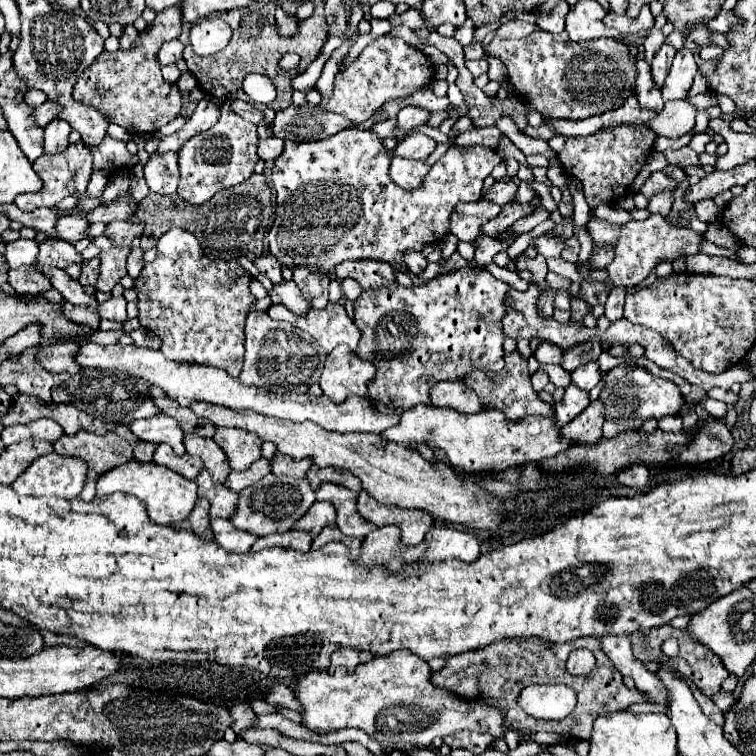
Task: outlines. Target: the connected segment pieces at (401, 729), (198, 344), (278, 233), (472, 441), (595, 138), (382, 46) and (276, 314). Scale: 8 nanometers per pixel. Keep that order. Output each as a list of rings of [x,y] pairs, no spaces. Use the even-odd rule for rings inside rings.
[[[398,650],[388,656],[374,656],[370,662],[350,670],[310,672],[296,688],[296,696],[304,706],[304,724],[310,730],[330,732],[342,728],[360,728],[380,744],[410,742],[428,748],[434,738],[444,738],[460,730],[488,732],[502,740],[508,732],[504,714],[496,706],[480,698],[456,698],[430,682],[432,668],[412,654]]]
[[[173,227],[162,235],[156,246],[156,260],[146,264],[140,276],[134,280],[138,292],[138,322],[144,330],[160,336],[162,352],[170,360],[194,362],[202,366],[216,366],[226,370],[230,376],[238,378],[244,360],[244,320],[256,302],[250,292],[252,274],[246,272],[238,260],[212,260],[204,258],[200,242],[181,228]]]
[[[342,130],[326,140],[318,140],[318,142],[286,142],[284,144],[284,152],[276,158],[274,162],[274,168],[272,168],[272,184],[276,188],[276,196],[278,196],[278,208],[276,208],[276,220],[272,224],[272,230],[268,232],[268,242],[270,242],[270,254],[274,254],[278,258],[278,262],[282,266],[288,266],[288,268],[294,268],[294,266],[314,266],[322,272],[328,272],[332,274],[336,264],[344,262],[344,260],[362,260],[362,258],[372,258],[372,260],[382,260],[382,262],[392,262],[396,260],[398,264],[402,264],[402,254],[404,250],[412,248],[412,250],[422,250],[426,244],[432,244],[432,242],[440,242],[448,232],[450,232],[450,214],[452,210],[456,208],[458,202],[478,202],[482,198],[482,184],[484,184],[484,178],[490,176],[490,172],[494,170],[494,166],[498,166],[502,162],[502,158],[498,156],[496,150],[492,148],[486,148],[486,146],[466,146],[466,148],[460,148],[460,146],[450,146],[446,150],[446,154],[440,158],[440,164],[434,164],[434,168],[430,170],[430,174],[426,176],[426,190],[412,190],[412,192],[406,192],[402,190],[400,186],[396,186],[390,176],[388,176],[388,168],[390,168],[390,162],[392,162],[394,154],[392,150],[388,150],[384,146],[384,138],[380,138],[376,132],[370,132],[370,130]]]
[[[414,406],[400,414],[400,424],[382,432],[386,440],[394,440],[402,446],[412,448],[414,442],[426,442],[430,448],[440,448],[446,452],[446,462],[458,470],[506,470],[518,462],[540,462],[552,458],[570,448],[560,434],[560,426],[554,426],[554,416],[526,416],[522,420],[508,420],[500,410],[482,410],[480,414],[458,414],[452,408],[438,406]]]
[[[620,124],[586,138],[566,138],[564,148],[558,152],[558,160],[566,176],[578,178],[582,182],[582,190],[590,208],[598,204],[612,204],[628,192],[634,178],[648,164],[654,138],[656,136],[648,126]]]
[[[380,36],[370,46],[366,46],[362,54],[342,70],[342,74],[336,74],[334,92],[332,96],[322,96],[320,106],[322,110],[340,114],[360,124],[368,120],[378,108],[382,108],[384,102],[398,96],[408,96],[430,84],[432,78],[434,66],[420,50],[408,46],[400,38]]]
[[[282,304],[270,306],[268,314],[270,314],[270,318],[274,318],[274,320],[286,320],[286,322],[290,322],[290,324],[300,322],[300,316],[294,316],[294,314],[292,314],[290,310],[286,310],[286,306],[282,306]]]

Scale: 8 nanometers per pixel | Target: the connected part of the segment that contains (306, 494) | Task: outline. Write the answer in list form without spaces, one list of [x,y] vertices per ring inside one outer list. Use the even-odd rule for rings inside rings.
[[[268,474],[262,478],[262,486],[250,486],[248,490],[240,492],[240,500],[236,506],[236,514],[230,518],[232,524],[240,530],[246,530],[256,536],[268,536],[276,532],[288,532],[302,514],[314,504],[316,494],[310,488],[308,480],[294,480],[290,476],[276,476]]]

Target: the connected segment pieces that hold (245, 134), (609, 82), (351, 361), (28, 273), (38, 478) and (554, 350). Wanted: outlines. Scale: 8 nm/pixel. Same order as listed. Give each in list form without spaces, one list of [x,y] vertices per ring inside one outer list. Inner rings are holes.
[[[222,106],[222,116],[216,126],[210,130],[190,138],[182,150],[178,152],[180,162],[180,184],[178,194],[190,204],[202,204],[212,198],[218,190],[230,188],[234,184],[242,184],[242,180],[254,174],[254,166],[258,162],[256,156],[256,126],[248,120],[240,118],[230,110],[230,106]]]
[[[536,30],[522,40],[492,38],[486,56],[500,58],[508,68],[508,82],[544,118],[584,120],[616,110],[636,86],[636,60],[626,44],[618,40],[570,42],[568,34]]]
[[[338,346],[327,356],[320,388],[326,396],[330,396],[330,400],[344,402],[350,394],[366,396],[366,386],[374,374],[376,368],[372,362],[360,360],[348,346]]]
[[[22,266],[22,268],[10,270],[8,282],[16,290],[16,294],[20,294],[20,296],[24,296],[24,294],[36,296],[36,294],[48,292],[52,288],[48,278],[44,278],[40,272],[36,272],[34,266]]]
[[[56,452],[36,458],[26,472],[22,472],[12,488],[24,496],[56,494],[62,498],[76,498],[86,482],[86,462],[82,458],[58,456]]]
[[[538,342],[536,350],[534,350],[534,358],[540,362],[540,364],[560,364],[562,360],[562,348],[554,346],[552,342]]]

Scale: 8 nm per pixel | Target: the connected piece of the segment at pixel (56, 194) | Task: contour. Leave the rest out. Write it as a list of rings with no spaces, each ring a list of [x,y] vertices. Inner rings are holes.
[[[82,142],[80,144],[70,144],[62,154],[40,156],[34,162],[34,170],[38,172],[38,176],[44,182],[42,190],[34,192],[34,194],[20,194],[14,202],[20,210],[26,210],[26,212],[32,212],[32,210],[42,208],[42,206],[54,208],[62,198],[66,198],[70,194],[84,194],[86,186],[90,182],[90,174],[92,174],[92,154],[90,154],[88,146],[82,144]]]

